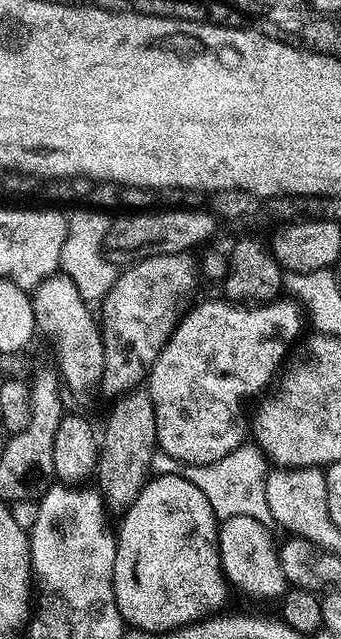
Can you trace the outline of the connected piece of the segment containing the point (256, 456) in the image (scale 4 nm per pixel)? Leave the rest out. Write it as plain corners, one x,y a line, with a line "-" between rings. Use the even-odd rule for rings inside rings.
244,442
236,450
224,454
211,464
182,464
166,452
155,451
150,471
154,476
183,476
204,498
208,498
208,506
212,506
219,521
237,516
256,518
256,522
270,526
275,523
272,510
268,506
268,497
265,493
268,475
268,461
266,455
253,442

